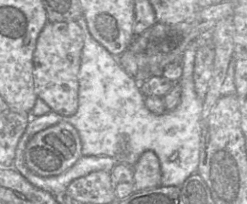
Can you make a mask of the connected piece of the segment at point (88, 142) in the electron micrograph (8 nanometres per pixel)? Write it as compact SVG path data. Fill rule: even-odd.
M83 17L77 20L77 24L84 39L78 110L71 116L55 112L31 116L18 144L18 154L23 154L26 144L36 133L60 122L67 122L79 132L84 156L110 156L119 164L134 168L140 155L151 150L160 160L162 185L180 187L188 177L197 173L202 151L204 101L197 95L193 77L200 39L191 43L181 58L183 74L179 80L182 90L180 103L171 111L154 114L145 105L146 96L140 90L140 82L129 76L118 63L117 57L91 37Z

